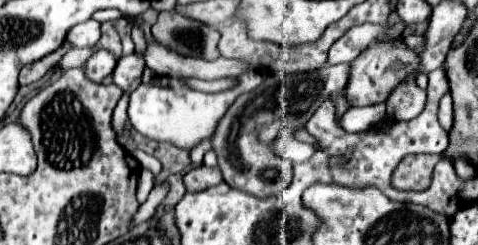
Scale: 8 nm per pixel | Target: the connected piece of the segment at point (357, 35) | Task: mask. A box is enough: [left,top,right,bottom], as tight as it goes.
[327,22,405,65]

